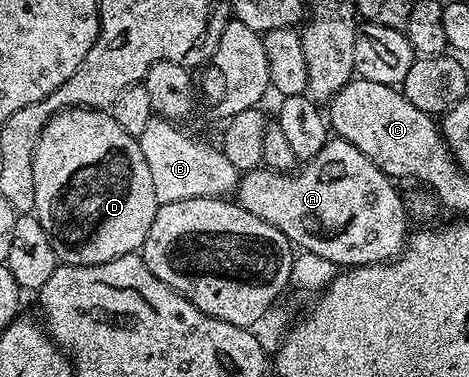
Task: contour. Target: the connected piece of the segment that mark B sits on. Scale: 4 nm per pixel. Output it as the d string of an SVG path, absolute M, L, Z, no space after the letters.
M154 114L146 124L145 131L137 138L142 156L149 165L150 176L153 177L157 205L229 195L239 182L240 171L234 168L219 147L194 140L175 126L173 121Z

